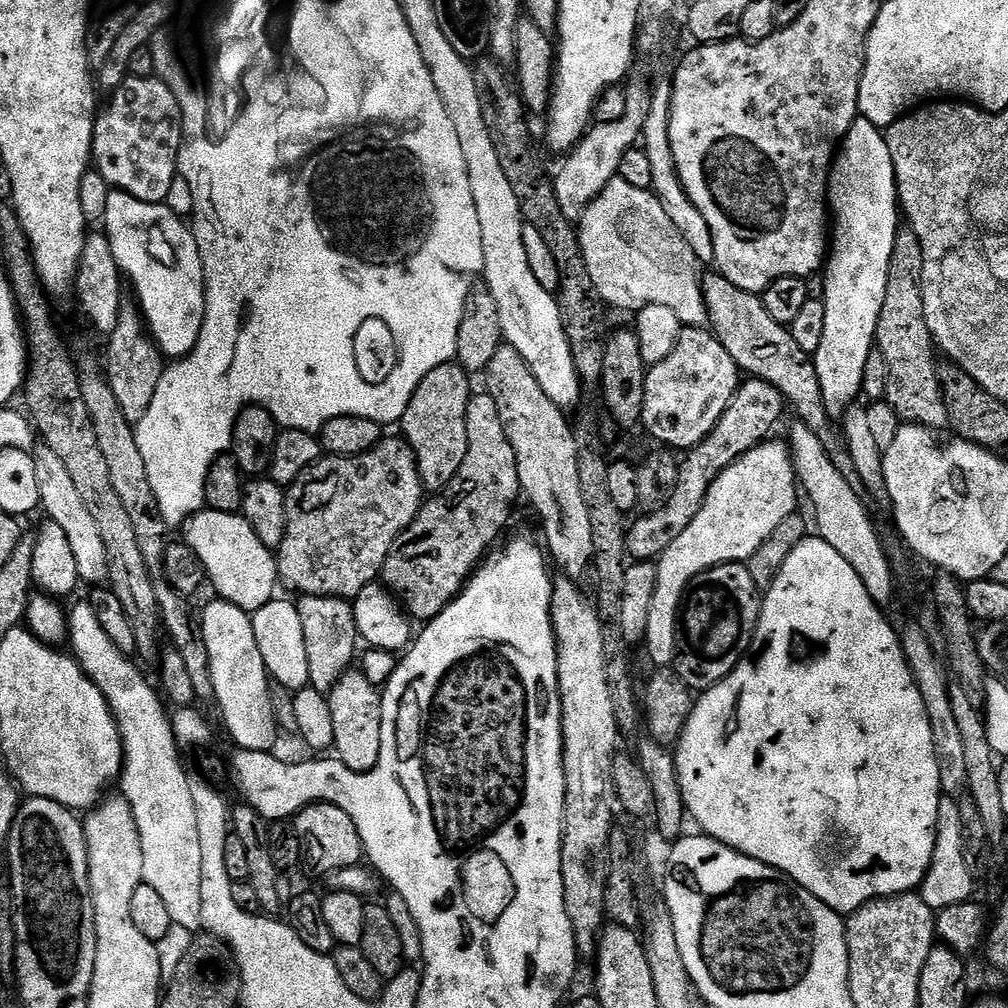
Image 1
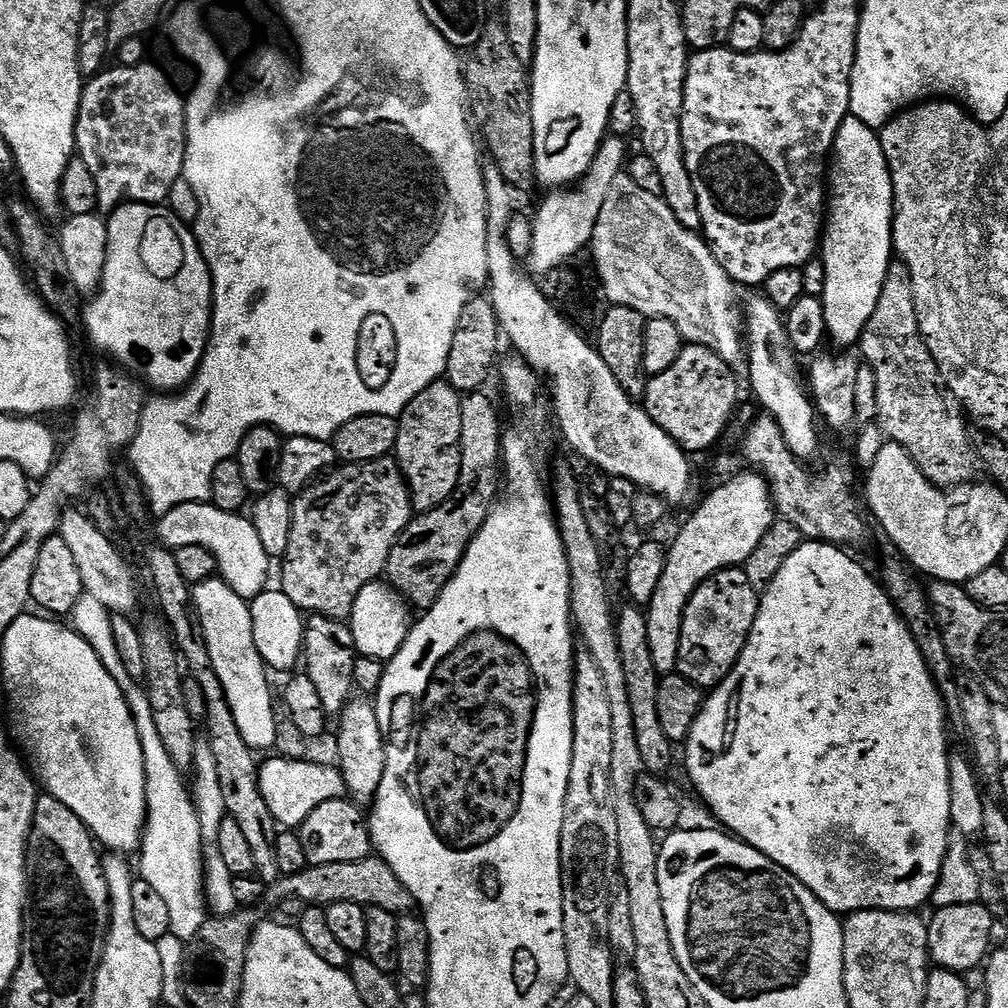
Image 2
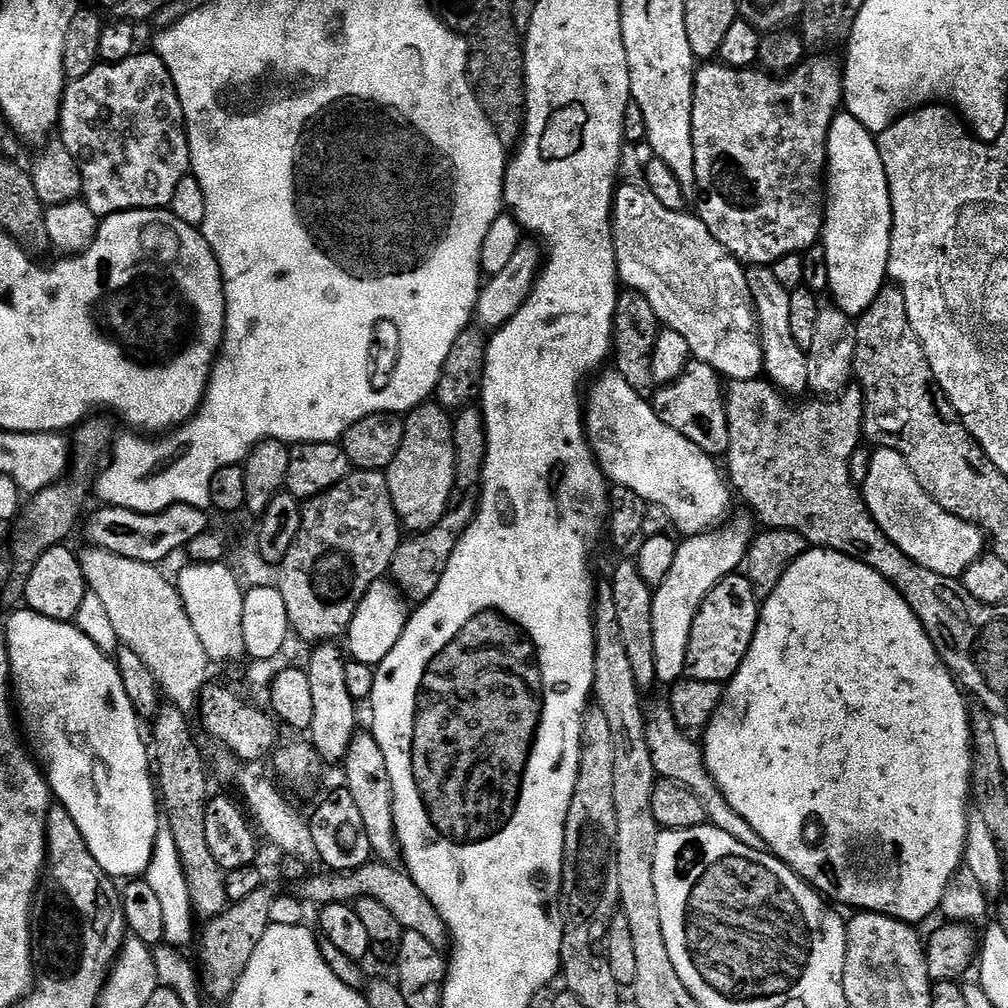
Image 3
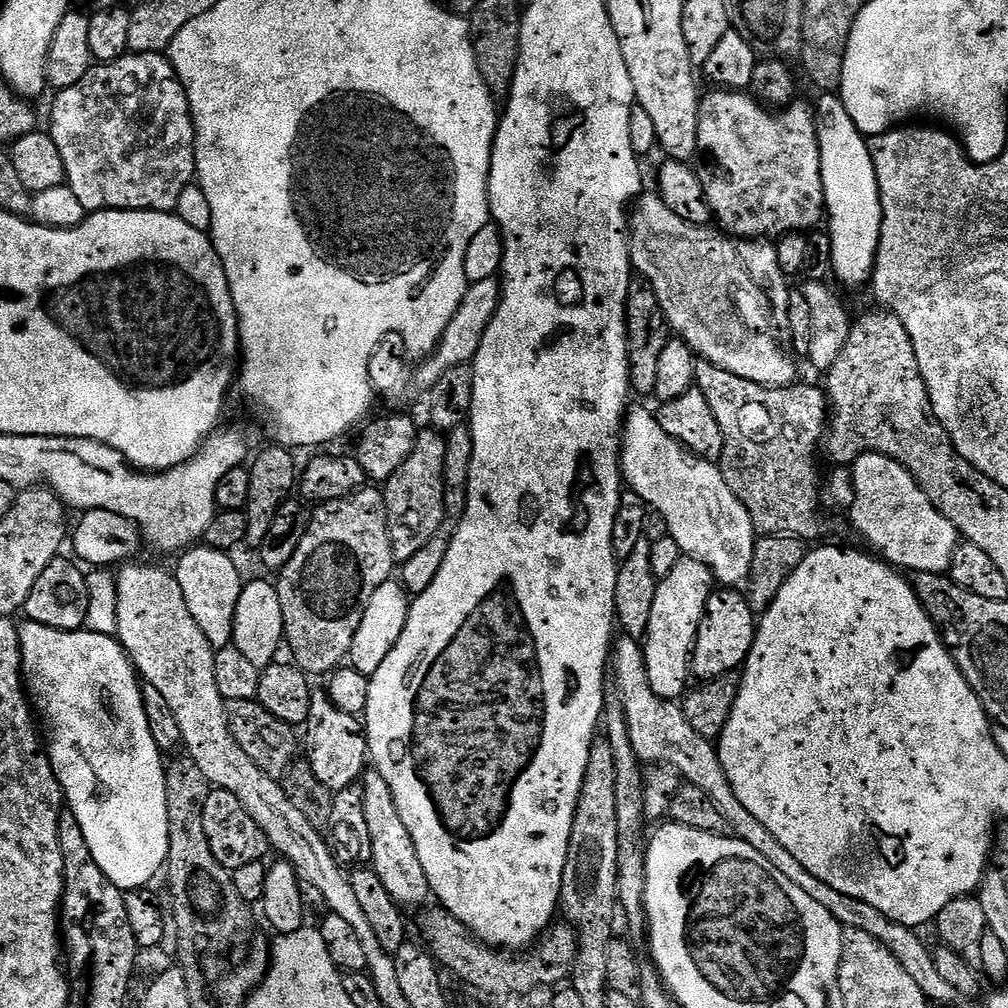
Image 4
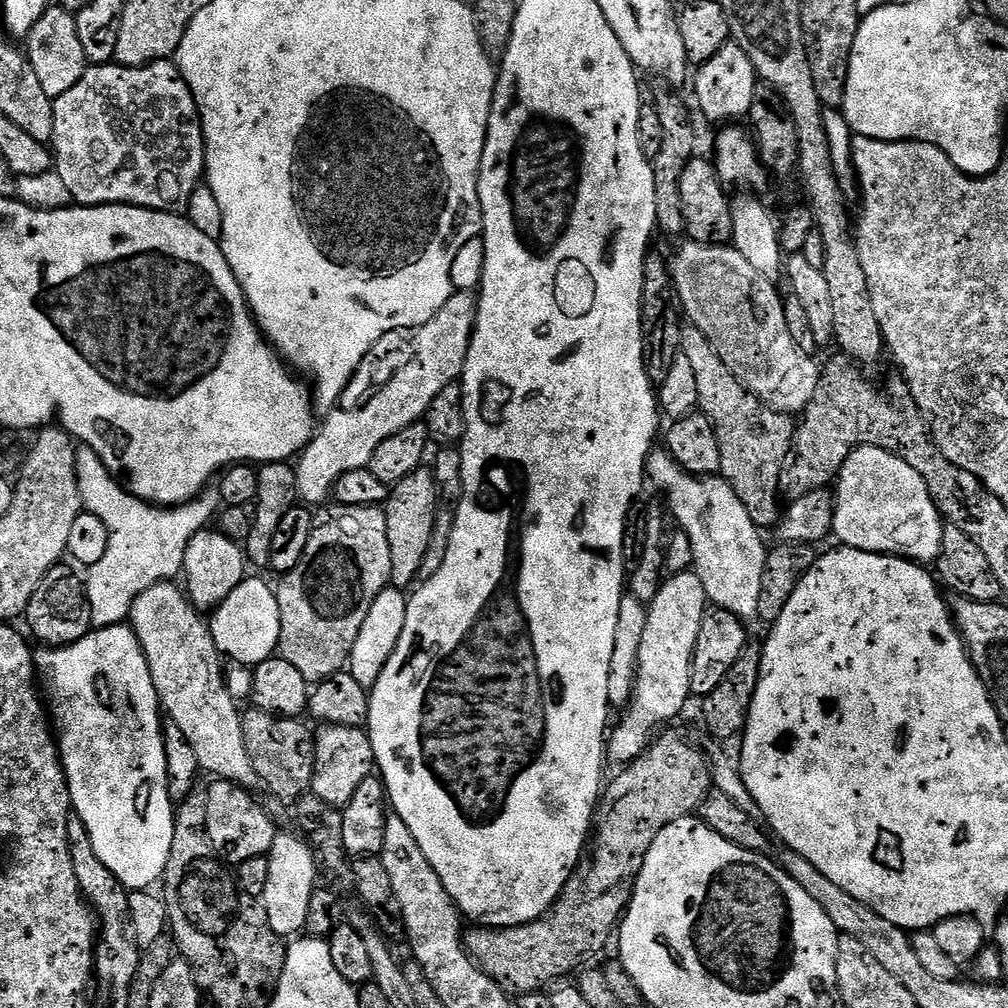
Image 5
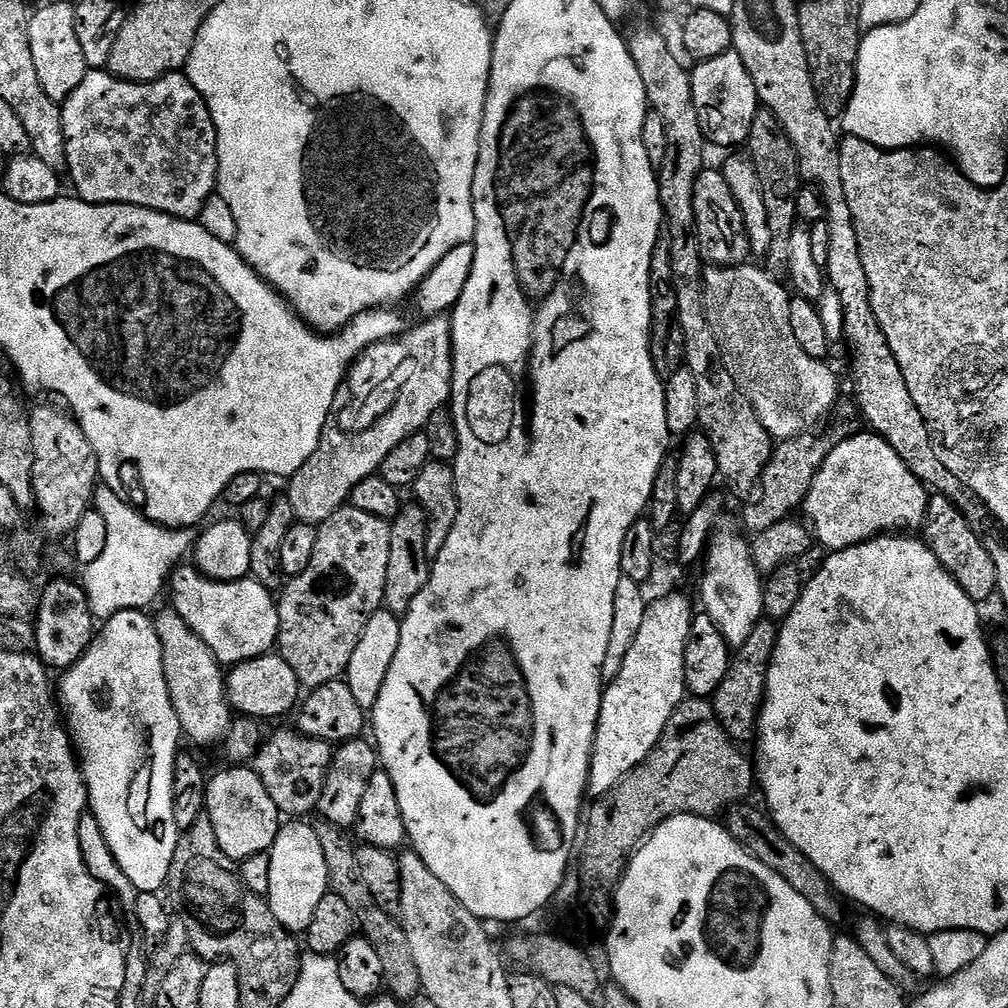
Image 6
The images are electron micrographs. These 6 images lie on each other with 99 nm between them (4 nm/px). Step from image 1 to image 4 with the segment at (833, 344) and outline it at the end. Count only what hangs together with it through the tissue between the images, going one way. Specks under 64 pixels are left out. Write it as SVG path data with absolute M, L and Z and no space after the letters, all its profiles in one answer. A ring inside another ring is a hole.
M824 94L819 98L820 101L815 101L814 111L820 161L822 162L826 225L828 224L828 236L832 239L832 268L842 283L856 288L859 284L867 285L871 281L878 254L878 242L882 234L882 202L878 190L878 174L874 170L874 158L870 158L868 141L864 133L858 130L854 118L850 118L850 110L846 110L839 95Z

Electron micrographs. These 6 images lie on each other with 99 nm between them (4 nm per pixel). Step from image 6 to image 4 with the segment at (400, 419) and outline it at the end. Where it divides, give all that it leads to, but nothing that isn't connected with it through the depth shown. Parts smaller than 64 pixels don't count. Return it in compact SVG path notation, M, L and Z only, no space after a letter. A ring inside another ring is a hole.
M496 278L469 284L468 293L462 298L454 318L450 318L450 326L446 326L442 338L436 344L436 349L433 350L431 356L419 361L420 369L416 372L418 387L431 390L438 382L438 378L446 374L446 370L471 365L476 359L478 350L482 346L484 331L488 329L488 323L492 321L500 305L501 287L501 281Z

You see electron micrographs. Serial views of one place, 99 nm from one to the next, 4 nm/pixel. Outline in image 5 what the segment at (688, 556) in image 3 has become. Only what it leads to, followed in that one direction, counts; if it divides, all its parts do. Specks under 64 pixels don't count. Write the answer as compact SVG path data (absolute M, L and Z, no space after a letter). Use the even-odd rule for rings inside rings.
M695 571L678 572L669 575L660 585L658 594L647 605L646 631L642 634L642 650L638 650L638 666L636 667L636 684L632 688L632 699L623 713L624 721L611 729L606 740L606 756L609 761L617 760L617 765L631 764L644 753L650 739L659 724L672 720L684 708L684 703L690 700L690 670L692 669L692 655L694 646L698 642L698 630L702 626L704 609L709 607L710 601L702 582L696 577Z

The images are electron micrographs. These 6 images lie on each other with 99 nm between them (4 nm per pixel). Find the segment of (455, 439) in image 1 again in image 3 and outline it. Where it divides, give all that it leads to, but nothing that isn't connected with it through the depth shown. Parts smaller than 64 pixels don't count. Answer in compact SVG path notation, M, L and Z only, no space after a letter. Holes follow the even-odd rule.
M425 402L413 408L403 417L404 437L402 446L398 446L398 454L394 454L394 462L386 470L390 498L394 502L394 510L400 519L401 529L408 534L429 532L446 514L452 503L452 491L456 489L456 447L452 441L453 417L449 409L441 408L435 402Z

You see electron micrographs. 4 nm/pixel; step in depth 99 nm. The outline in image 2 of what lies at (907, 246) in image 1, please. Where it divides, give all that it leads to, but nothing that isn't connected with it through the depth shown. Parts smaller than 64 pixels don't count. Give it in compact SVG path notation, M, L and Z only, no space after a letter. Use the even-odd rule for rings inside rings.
M894 262L886 270L886 282L882 282L882 294L878 294L878 306L860 335L859 348L863 363L874 370L878 382L875 423L885 437L906 449L924 477L937 488L956 490L971 485L977 479L978 452L974 440L972 444L968 437L968 424L964 421L966 412L943 381L922 338L914 286L910 270L904 264Z

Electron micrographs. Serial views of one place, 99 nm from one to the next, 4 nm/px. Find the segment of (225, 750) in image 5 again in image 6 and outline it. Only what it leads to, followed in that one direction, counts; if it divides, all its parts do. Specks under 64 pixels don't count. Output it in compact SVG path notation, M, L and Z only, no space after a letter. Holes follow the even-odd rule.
M165 610L155 617L156 633L161 642L162 666L166 686L178 714L181 733L196 744L216 744L225 739L234 723L234 712L228 702L226 672L214 658L210 646L182 622L177 612Z

